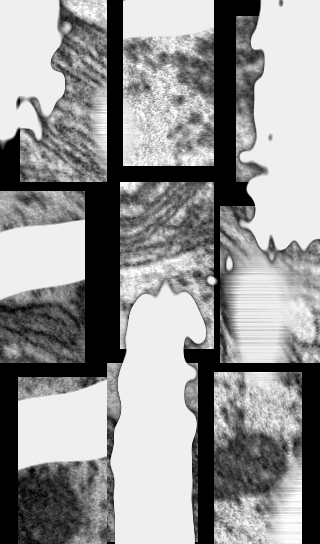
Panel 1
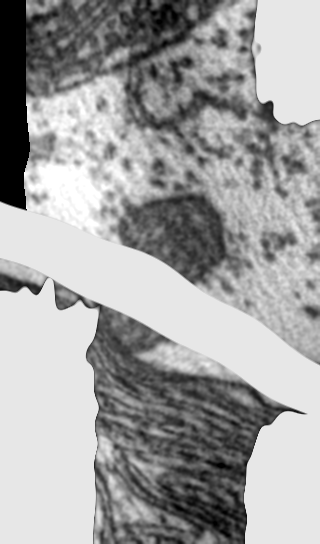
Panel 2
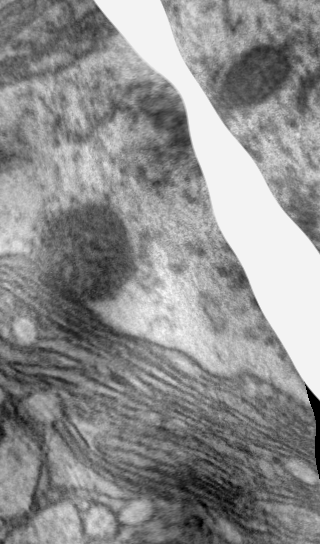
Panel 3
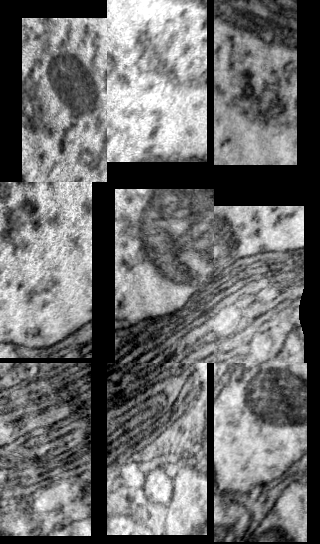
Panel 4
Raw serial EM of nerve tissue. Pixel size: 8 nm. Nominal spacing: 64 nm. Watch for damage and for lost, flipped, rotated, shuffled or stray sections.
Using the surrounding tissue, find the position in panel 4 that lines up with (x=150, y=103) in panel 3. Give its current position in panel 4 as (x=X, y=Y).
(x=110, y=65)

